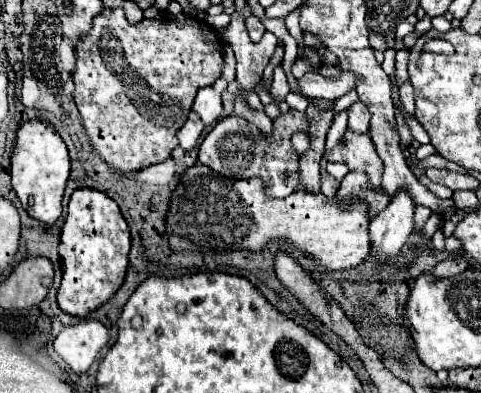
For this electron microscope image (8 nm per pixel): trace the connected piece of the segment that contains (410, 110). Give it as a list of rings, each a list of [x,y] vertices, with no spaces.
[[[405,82],[401,86],[401,104],[409,116],[415,116],[415,102],[413,102],[413,86]]]

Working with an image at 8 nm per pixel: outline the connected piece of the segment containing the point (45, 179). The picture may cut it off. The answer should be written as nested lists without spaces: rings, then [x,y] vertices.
[[[41,120],[23,122],[17,130],[17,142],[11,156],[11,182],[17,198],[31,218],[55,224],[61,216],[61,200],[69,180],[69,154],[61,136]]]

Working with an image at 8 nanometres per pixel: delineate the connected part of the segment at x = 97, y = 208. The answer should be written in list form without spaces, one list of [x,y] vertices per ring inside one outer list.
[[[79,188],[69,200],[69,214],[61,228],[63,280],[57,292],[59,308],[71,316],[87,316],[99,310],[121,288],[129,266],[129,226],[119,206],[93,188]]]

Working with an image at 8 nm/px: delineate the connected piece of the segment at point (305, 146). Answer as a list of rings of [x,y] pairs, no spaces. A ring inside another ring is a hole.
[[[299,130],[299,132],[295,132],[295,134],[291,136],[291,142],[293,142],[293,148],[295,148],[295,152],[297,152],[299,156],[305,154],[305,150],[309,150],[309,142],[311,142],[309,130]]]

